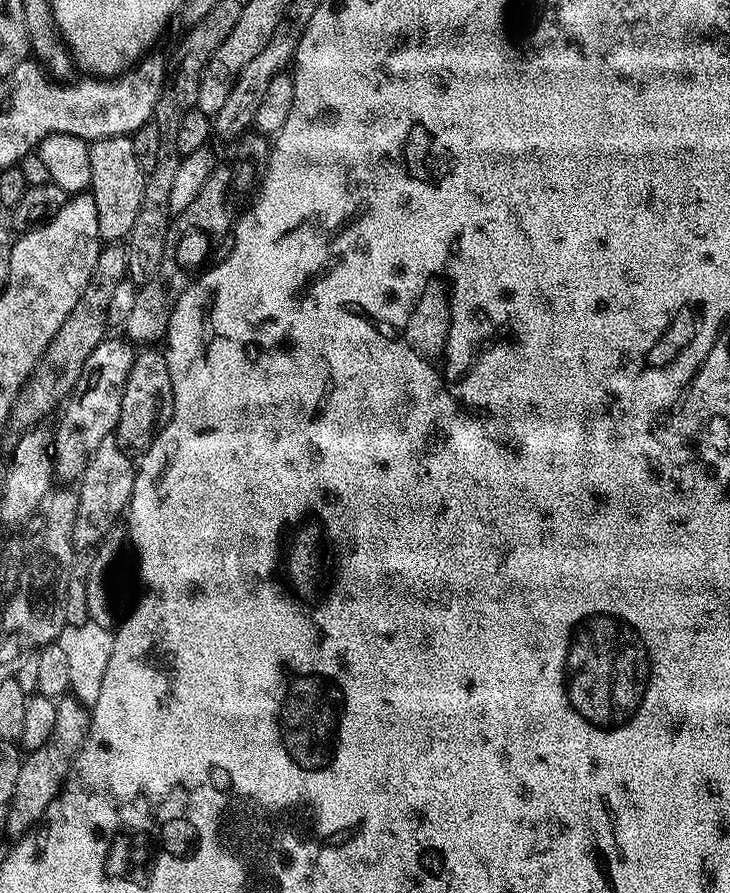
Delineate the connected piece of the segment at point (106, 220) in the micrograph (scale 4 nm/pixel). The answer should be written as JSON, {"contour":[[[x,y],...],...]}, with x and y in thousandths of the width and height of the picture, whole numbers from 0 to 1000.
{"contour":[[[152,152],[127,157],[123,168],[123,218],[134,231],[134,262],[144,274],[163,274],[175,263],[195,235],[200,194],[189,184],[179,152]]]}

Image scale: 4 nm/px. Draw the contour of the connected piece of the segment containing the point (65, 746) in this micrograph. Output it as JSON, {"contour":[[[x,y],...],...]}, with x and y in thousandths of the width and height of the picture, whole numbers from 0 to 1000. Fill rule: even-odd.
{"contour":[[[89,777],[77,784],[77,807],[71,825],[52,840],[37,843],[32,848],[25,862],[23,880],[19,882],[16,896],[8,901],[11,909],[11,932],[16,938],[26,938],[34,932],[49,926],[66,906],[68,898],[85,886],[85,879],[93,871],[93,862],[99,859],[115,825],[121,823],[123,797],[103,779]]]}

